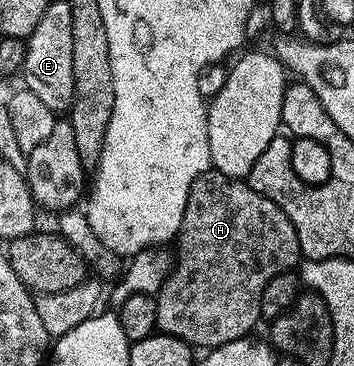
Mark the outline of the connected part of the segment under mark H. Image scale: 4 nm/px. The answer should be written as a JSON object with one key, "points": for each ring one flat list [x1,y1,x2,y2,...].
{"points":[[214,169,198,176,190,188,179,242,180,258,178,254,168,277,154,294,158,308,156,328,161,334,181,338,193,348,215,348,249,337,256,322,261,321,262,288,266,288,274,276,295,271,302,262,298,236,286,212,282,212,274,200,254,192,247,181,219,174]]}

